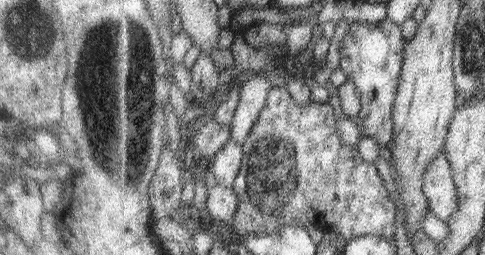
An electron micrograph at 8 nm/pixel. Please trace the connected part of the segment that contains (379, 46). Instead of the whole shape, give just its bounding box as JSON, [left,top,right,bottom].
[340,19,404,145]

